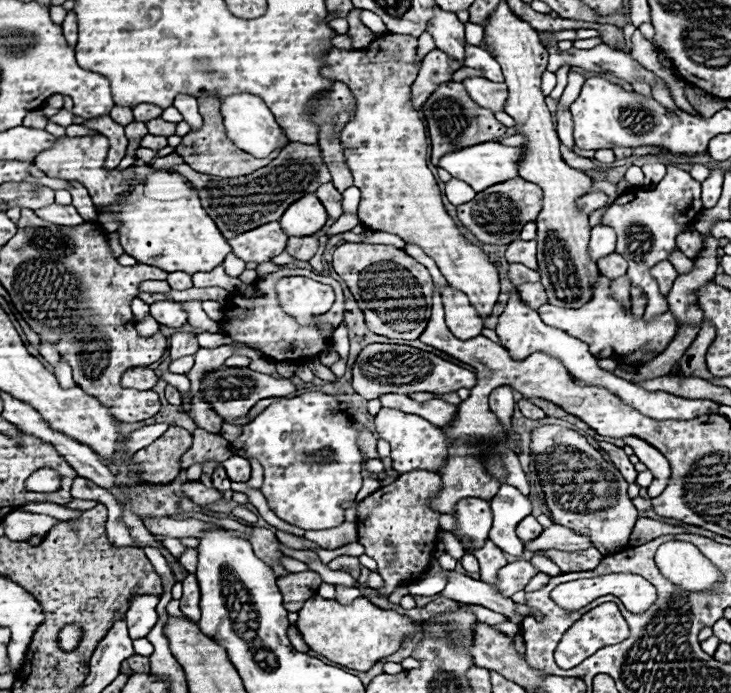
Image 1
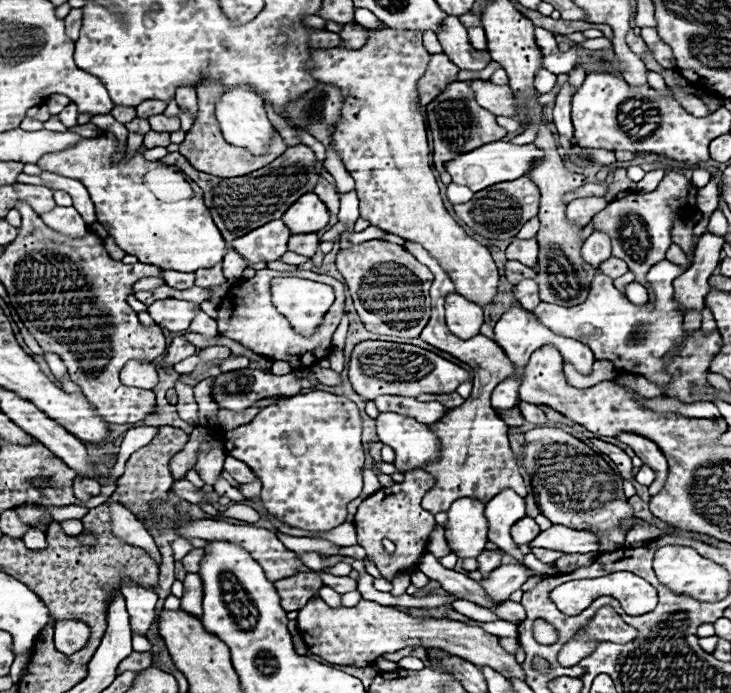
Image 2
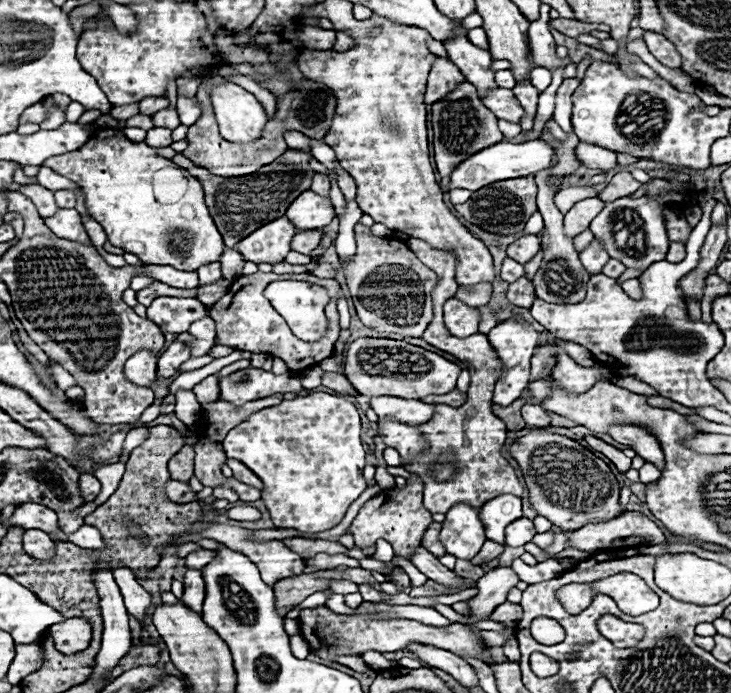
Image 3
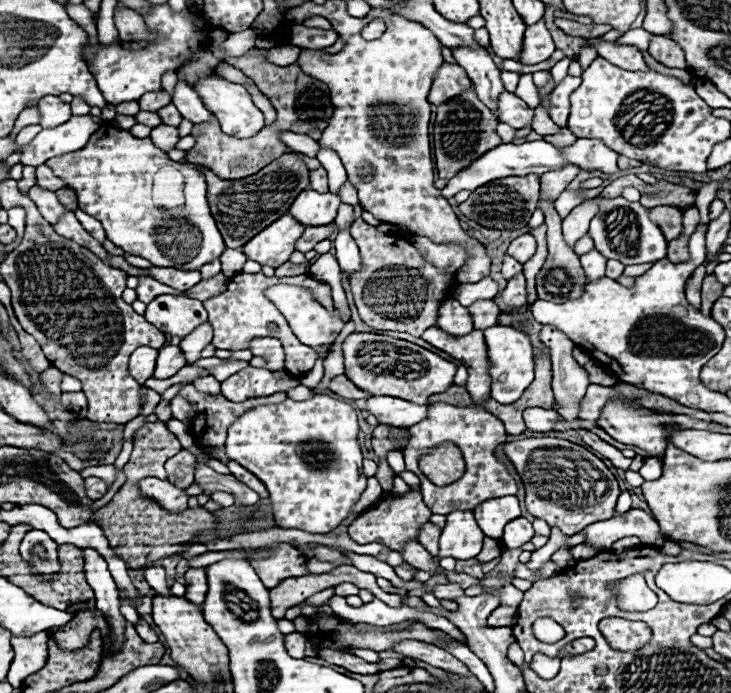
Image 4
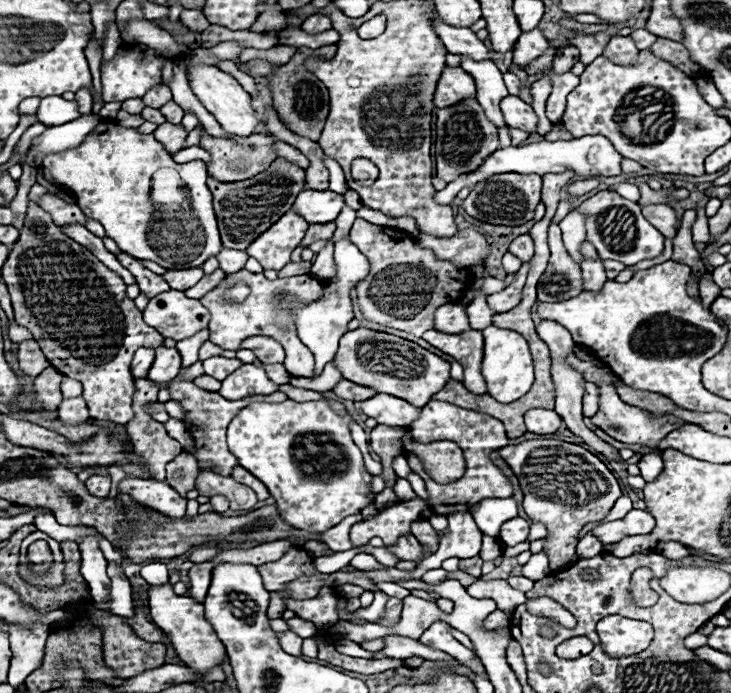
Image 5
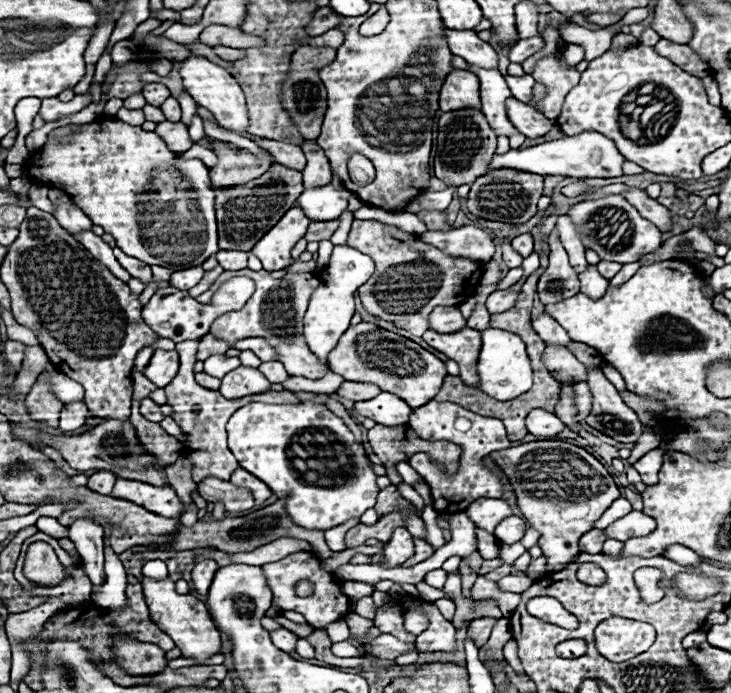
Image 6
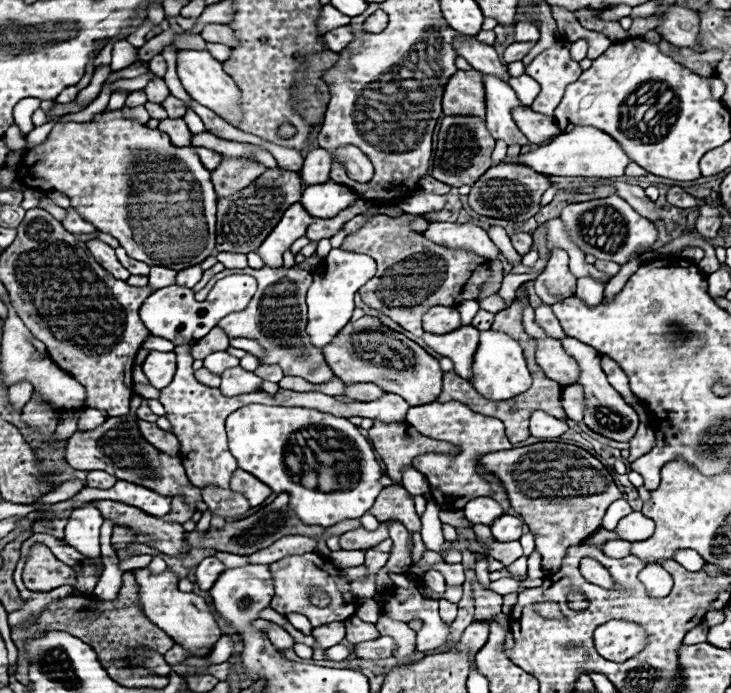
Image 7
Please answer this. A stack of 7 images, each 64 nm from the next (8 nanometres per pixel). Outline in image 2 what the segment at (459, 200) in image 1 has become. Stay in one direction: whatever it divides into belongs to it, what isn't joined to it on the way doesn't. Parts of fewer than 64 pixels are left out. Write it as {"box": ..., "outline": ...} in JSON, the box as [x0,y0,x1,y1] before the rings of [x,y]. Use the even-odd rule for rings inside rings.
{"box":[446,182,474,204],"outline":[[[450,182],[448,184],[448,190],[446,190],[446,196],[452,204],[464,204],[466,200],[470,200],[474,196],[474,192],[468,188],[468,186],[462,186],[462,184],[454,184]]]}

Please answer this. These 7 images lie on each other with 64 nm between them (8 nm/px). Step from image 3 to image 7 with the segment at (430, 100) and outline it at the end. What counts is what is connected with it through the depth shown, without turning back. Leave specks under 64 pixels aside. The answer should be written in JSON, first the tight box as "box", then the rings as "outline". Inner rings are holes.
{"box":[442,70,484,116],"outline":[[[458,70],[444,88],[442,98],[444,114],[472,114],[482,116],[484,110],[484,84],[482,74],[476,70]]]}

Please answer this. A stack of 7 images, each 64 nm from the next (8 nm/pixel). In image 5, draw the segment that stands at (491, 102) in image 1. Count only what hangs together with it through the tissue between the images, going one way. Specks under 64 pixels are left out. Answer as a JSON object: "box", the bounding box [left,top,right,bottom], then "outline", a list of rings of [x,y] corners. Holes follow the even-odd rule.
{"box":[500,94,538,134],"outline":[[[508,94],[506,98],[502,98],[500,108],[502,108],[502,114],[504,114],[504,122],[510,128],[520,128],[520,130],[526,130],[530,134],[536,132],[538,116],[534,114],[534,110],[532,110],[530,104],[526,104],[524,100],[520,100],[518,96]]]}

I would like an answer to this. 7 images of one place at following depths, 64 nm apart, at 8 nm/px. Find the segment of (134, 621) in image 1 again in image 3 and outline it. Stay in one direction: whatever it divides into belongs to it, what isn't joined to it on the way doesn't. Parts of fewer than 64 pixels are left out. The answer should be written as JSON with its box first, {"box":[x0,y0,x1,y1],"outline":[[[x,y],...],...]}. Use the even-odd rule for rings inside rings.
{"box":[112,568,152,624],"outline":[[[114,568],[112,572],[114,572],[114,578],[116,578],[116,584],[120,586],[120,592],[124,596],[124,604],[126,604],[130,616],[134,616],[140,624],[144,624],[144,620],[148,618],[148,608],[152,606],[150,592],[146,592],[136,582],[130,568]]]}

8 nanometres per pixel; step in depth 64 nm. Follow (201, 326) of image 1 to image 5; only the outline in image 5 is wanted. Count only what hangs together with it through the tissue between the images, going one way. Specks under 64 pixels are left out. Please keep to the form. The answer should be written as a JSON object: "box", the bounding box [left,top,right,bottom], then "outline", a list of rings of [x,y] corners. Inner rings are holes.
{"box":[176,328,210,368],"outline":[[[204,328],[204,330],[200,330],[198,334],[194,334],[192,338],[180,340],[180,342],[176,344],[176,348],[178,348],[180,356],[182,356],[182,366],[184,366],[184,368],[192,366],[192,364],[199,360],[198,352],[200,346],[202,346],[208,338],[210,338],[210,332],[208,332],[208,328]]]}

